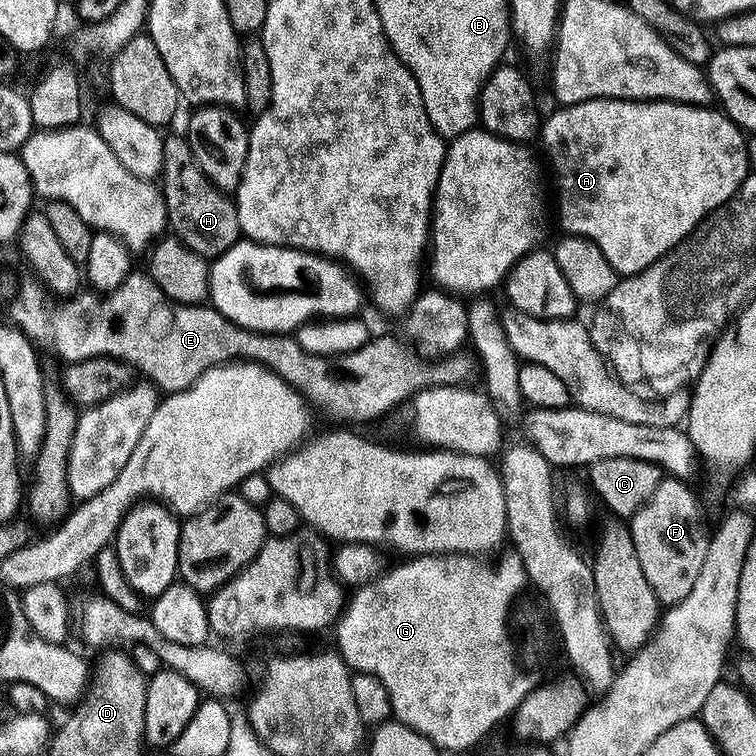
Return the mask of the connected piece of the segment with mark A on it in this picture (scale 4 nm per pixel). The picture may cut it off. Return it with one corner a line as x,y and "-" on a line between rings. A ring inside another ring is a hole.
591,100
585,104
569,104
559,109
561,112
556,112
552,117
545,119
542,124
542,141
544,140
544,148
548,151
548,160
552,163
552,172
556,175
556,192
560,195
560,224
565,229
563,230
570,236
581,236
586,238
590,242
594,242
594,246
598,246
602,250
602,254
606,258
606,262
610,262
610,266
614,266
614,270
621,277
627,278
629,276
637,276
640,272
645,272
650,266
654,266
662,257
668,255
669,252
673,252
683,240
688,239
709,215
716,211
717,208
721,208
723,204
728,204
736,197
740,187
747,182
750,175
750,165
748,163
748,141
749,137
741,131
740,127
735,124
730,117
726,116
723,111
713,109
708,106
693,106
690,104
670,104
667,102
637,102
635,100

